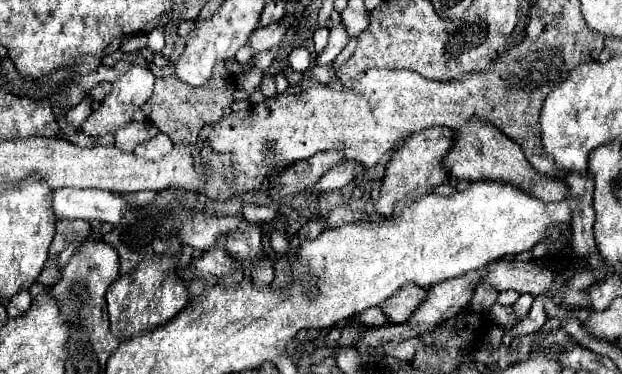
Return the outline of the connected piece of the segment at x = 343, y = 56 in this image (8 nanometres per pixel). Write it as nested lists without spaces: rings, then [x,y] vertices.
[[[350,38],[350,42],[344,46],[344,50],[342,50],[342,52],[336,56],[336,60],[332,62],[332,68],[335,71],[338,71],[338,68],[340,68],[340,66],[342,66],[342,64],[344,64],[344,62],[350,58],[350,56],[352,56],[354,48],[356,48],[356,38]]]

